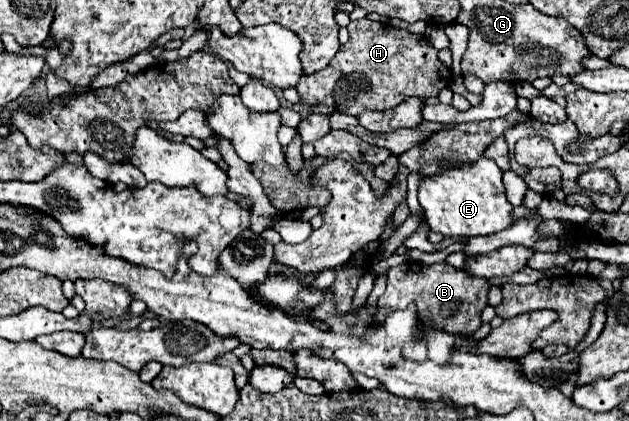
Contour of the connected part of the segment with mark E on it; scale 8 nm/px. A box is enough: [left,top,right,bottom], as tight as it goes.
[418,159,514,237]

